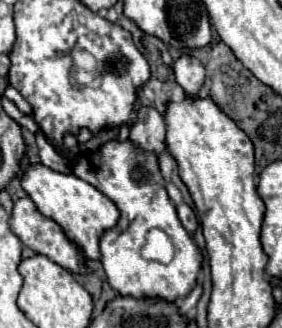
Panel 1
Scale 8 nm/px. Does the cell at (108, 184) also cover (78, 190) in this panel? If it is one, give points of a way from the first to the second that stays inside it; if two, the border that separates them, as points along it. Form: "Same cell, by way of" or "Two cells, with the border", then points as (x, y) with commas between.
Two cells, with the border (71, 172), (76, 177), (80, 177), (80, 179), (96, 187), (106, 197), (109, 197), (116, 204), (118, 210)

